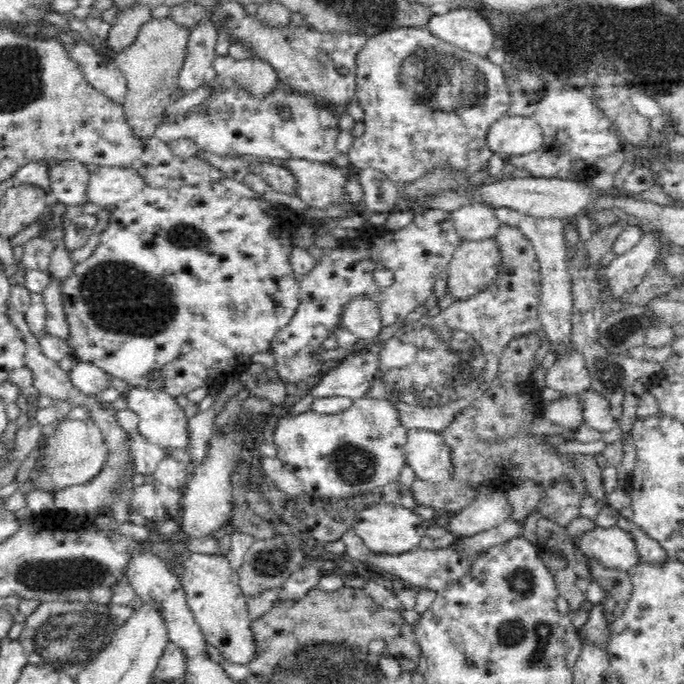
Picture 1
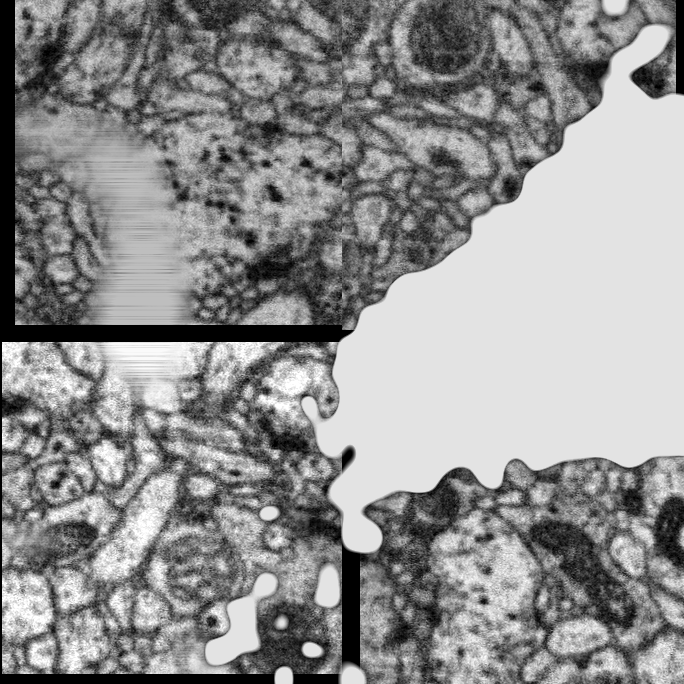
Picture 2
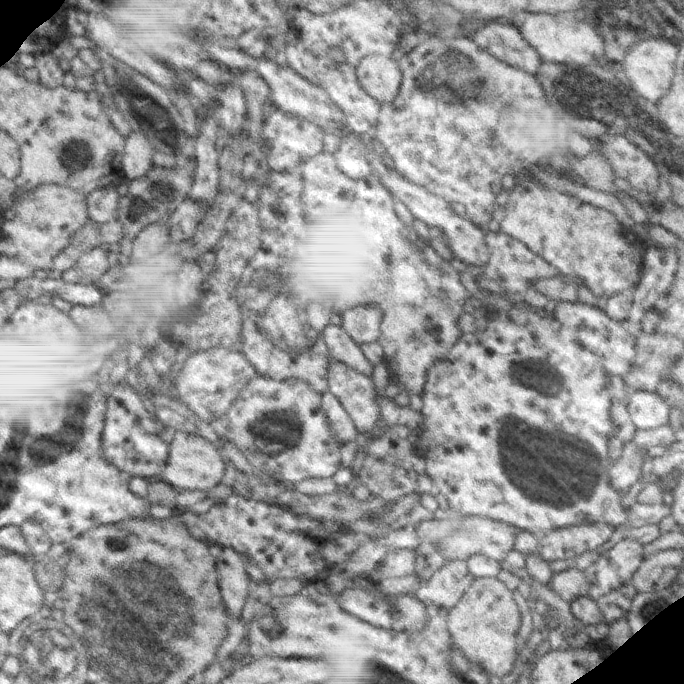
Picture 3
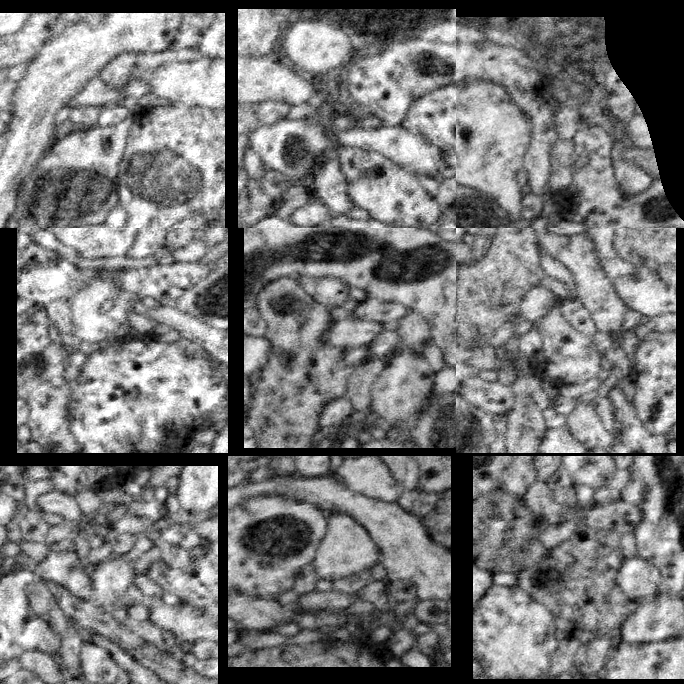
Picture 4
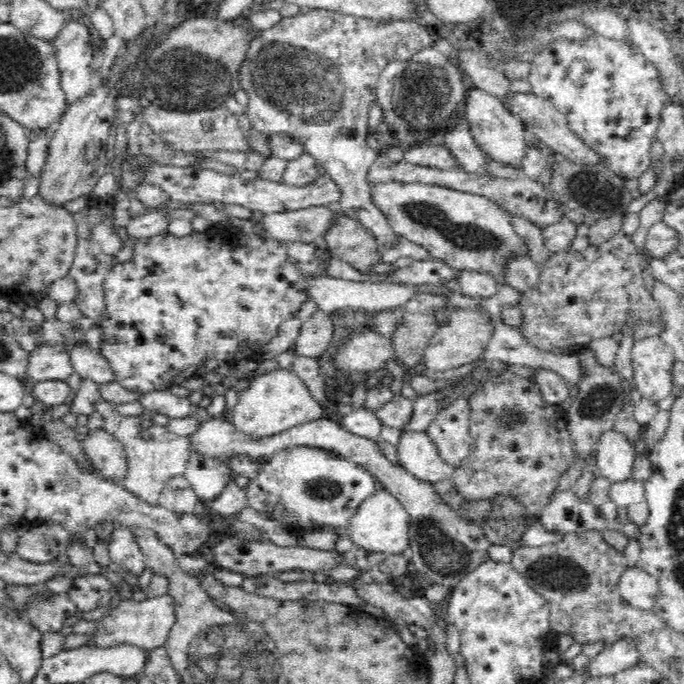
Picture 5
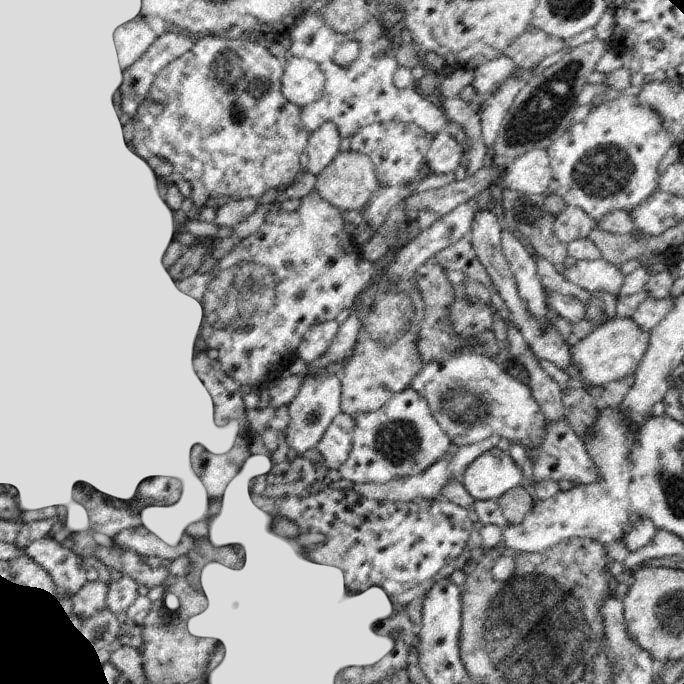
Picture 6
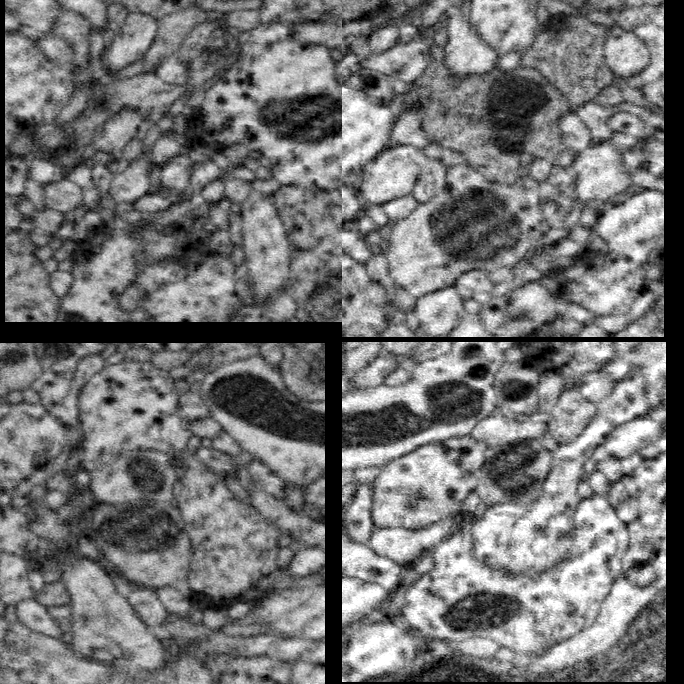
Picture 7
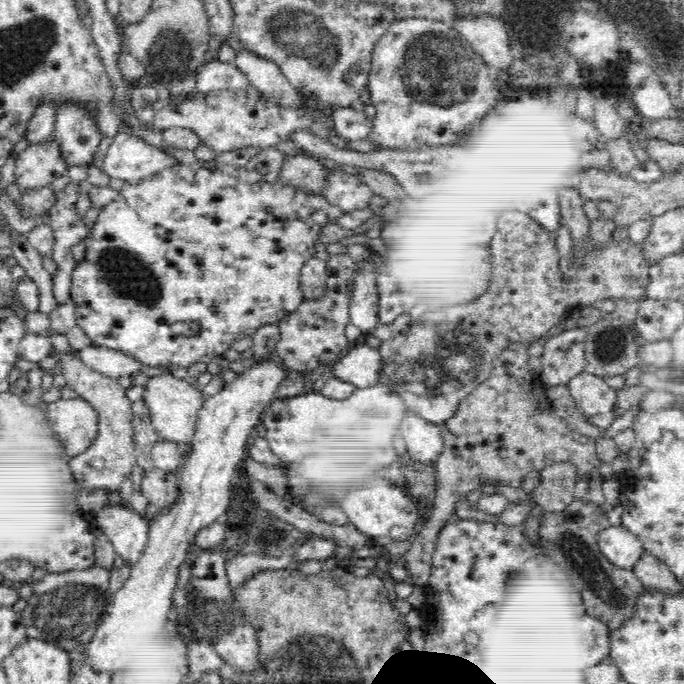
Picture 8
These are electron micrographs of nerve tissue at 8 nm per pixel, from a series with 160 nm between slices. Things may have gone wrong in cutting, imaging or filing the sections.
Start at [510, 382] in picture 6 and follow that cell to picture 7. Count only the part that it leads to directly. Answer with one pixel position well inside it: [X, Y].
[393, 172]

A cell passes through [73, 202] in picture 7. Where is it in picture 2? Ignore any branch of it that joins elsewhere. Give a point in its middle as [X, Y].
[56, 237]

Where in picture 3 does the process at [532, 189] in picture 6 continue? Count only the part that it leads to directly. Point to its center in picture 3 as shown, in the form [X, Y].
[137, 153]

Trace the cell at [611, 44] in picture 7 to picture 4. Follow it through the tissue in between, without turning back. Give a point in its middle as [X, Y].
[640, 580]

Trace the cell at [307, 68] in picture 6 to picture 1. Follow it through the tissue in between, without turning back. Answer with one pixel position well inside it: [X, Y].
[510, 136]

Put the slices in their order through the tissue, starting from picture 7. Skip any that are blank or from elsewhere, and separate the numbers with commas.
7, 4, 5, 2, 8, 1, 3, 6

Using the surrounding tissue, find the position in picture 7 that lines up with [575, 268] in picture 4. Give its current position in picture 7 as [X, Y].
[626, 389]

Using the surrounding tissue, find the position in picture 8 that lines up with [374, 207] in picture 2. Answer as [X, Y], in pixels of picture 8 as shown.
[370, 254]

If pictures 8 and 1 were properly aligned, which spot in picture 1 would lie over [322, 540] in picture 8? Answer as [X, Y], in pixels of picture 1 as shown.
[328, 562]

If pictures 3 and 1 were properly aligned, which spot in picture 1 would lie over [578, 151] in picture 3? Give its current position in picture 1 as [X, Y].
[327, 42]

